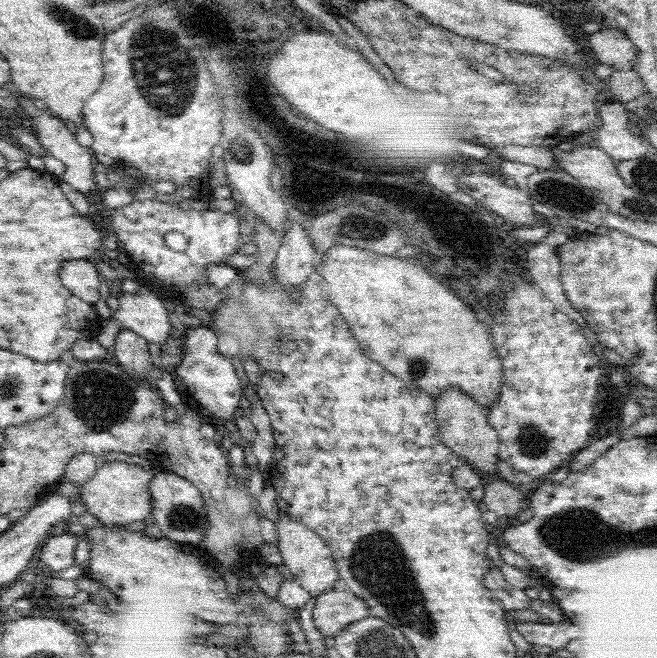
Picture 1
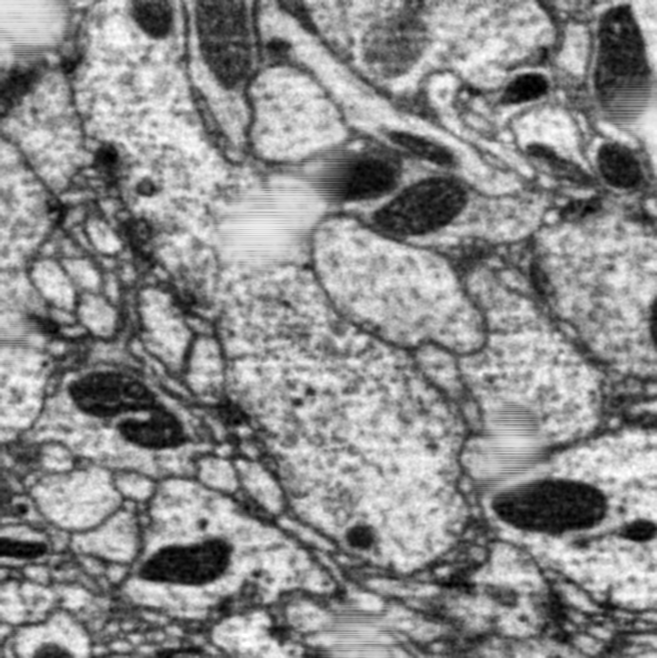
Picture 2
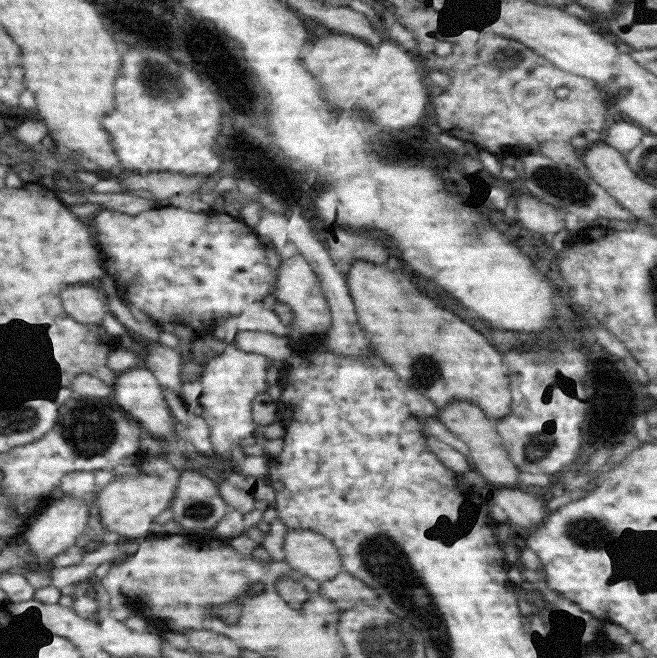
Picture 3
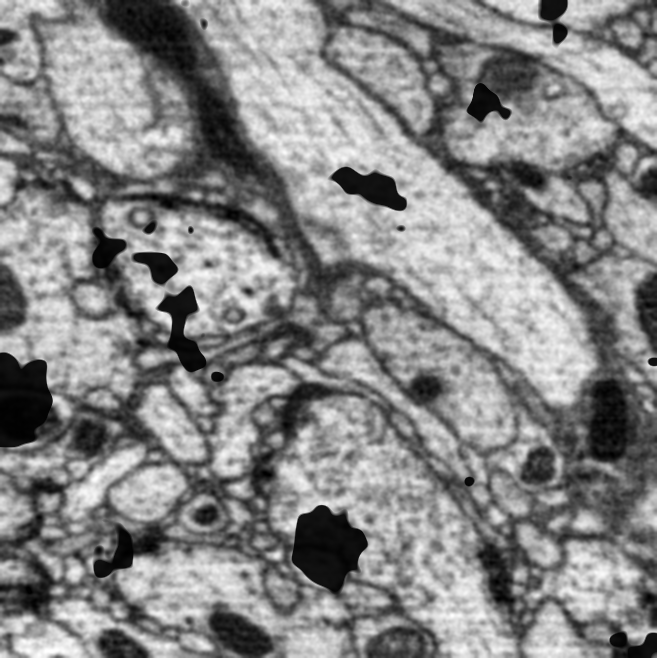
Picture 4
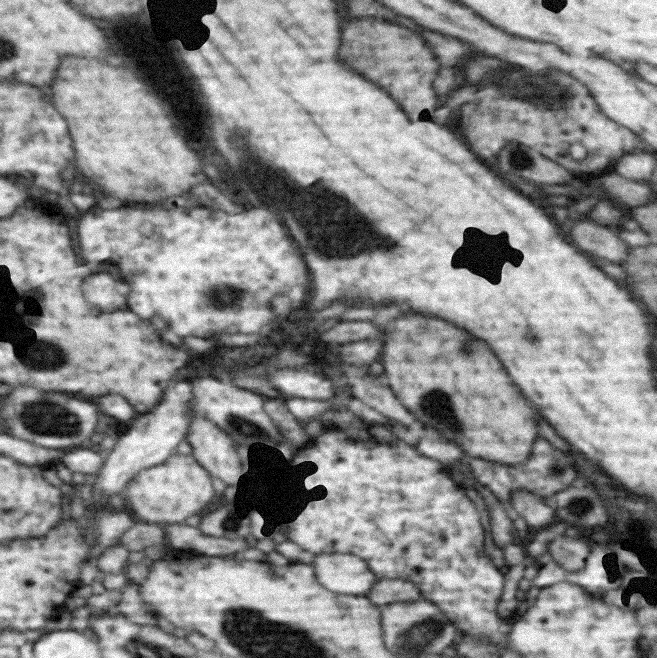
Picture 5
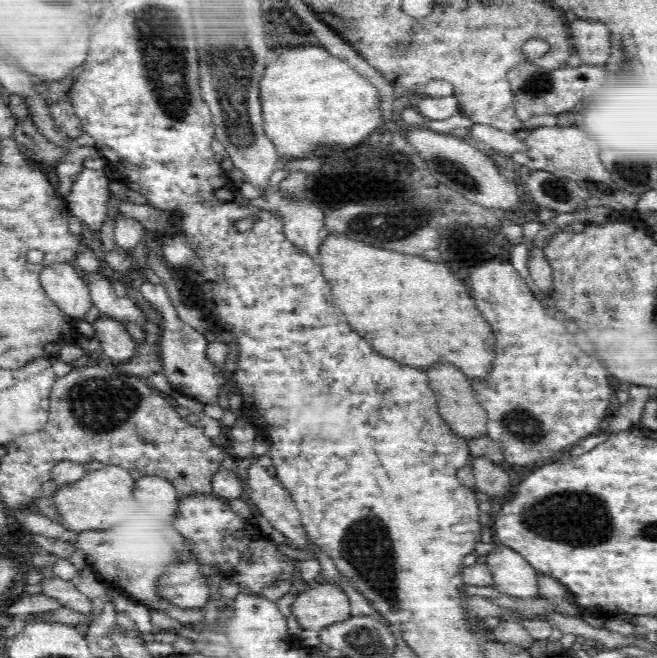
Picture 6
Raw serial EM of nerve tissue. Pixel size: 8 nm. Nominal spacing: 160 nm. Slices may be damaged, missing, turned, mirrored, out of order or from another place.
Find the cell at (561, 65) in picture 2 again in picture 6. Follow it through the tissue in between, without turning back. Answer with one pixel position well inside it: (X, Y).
(590, 40)

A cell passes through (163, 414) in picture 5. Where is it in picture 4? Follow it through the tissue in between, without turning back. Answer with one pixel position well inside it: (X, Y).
(82, 496)

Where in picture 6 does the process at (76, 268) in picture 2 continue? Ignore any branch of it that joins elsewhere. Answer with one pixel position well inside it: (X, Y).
(105, 301)

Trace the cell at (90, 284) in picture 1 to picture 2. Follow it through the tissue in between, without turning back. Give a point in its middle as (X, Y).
(47, 274)

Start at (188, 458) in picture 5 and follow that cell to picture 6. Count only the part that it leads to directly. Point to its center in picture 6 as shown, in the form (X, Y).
(101, 499)

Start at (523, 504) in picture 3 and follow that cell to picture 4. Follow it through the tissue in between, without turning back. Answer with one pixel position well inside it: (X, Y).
(538, 548)

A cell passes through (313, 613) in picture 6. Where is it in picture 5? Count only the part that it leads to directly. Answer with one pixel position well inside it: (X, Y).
(386, 591)

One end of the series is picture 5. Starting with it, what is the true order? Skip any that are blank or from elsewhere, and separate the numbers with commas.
5, 4, 3, 1, 6, 2

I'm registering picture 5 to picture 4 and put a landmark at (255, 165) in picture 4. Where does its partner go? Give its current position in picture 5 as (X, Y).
(243, 165)

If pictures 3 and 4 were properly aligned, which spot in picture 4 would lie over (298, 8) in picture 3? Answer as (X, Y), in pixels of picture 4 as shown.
(298, 0)

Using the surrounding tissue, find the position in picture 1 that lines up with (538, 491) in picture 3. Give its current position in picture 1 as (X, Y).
(535, 500)

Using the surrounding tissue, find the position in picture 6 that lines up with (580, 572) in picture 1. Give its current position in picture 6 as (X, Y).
(584, 568)

